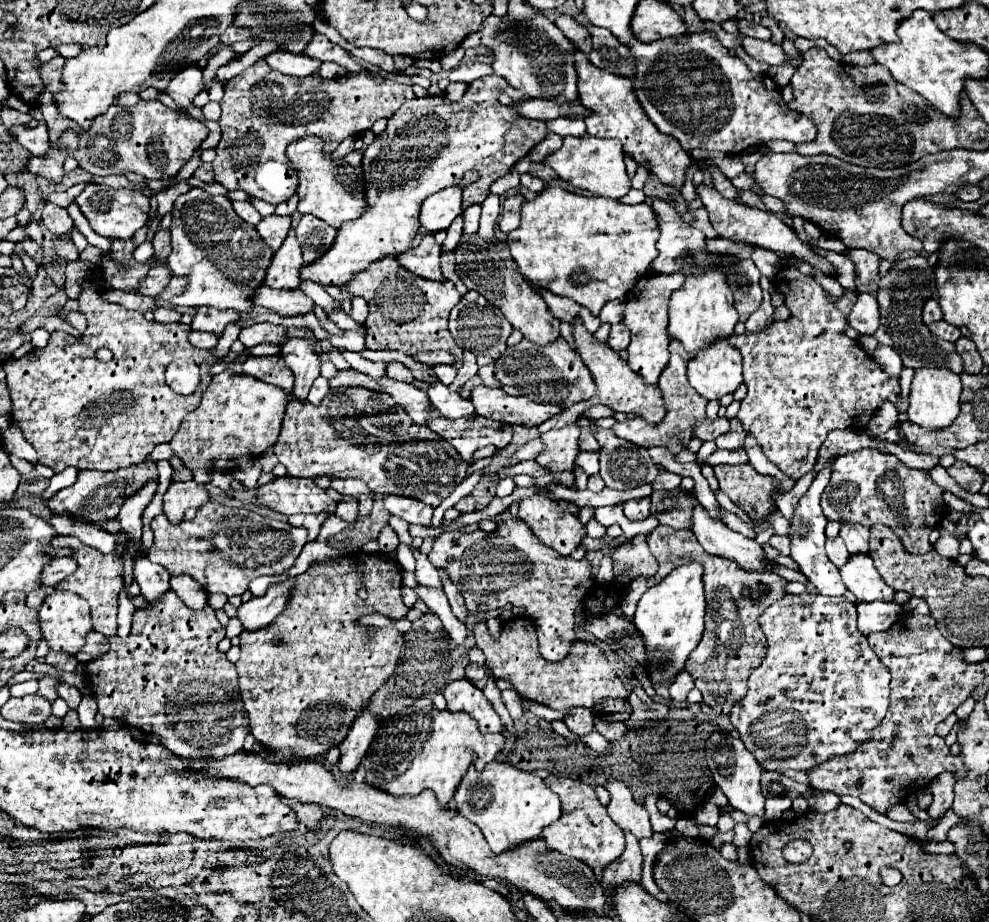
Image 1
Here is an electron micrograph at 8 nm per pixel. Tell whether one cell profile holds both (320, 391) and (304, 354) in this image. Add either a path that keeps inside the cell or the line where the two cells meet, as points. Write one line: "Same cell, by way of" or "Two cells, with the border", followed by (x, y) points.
Two cells, with the border (307, 400), (310, 389), (314, 384), (314, 381), (320, 376)

